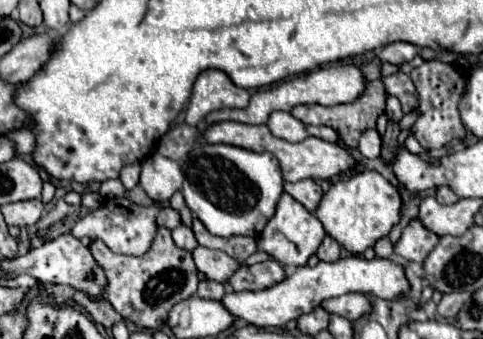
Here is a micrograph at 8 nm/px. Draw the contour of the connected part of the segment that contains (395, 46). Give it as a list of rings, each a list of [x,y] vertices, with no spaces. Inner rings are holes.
[[[390,43],[380,51],[378,57],[382,61],[388,61],[388,63],[394,63],[400,67],[402,63],[412,61],[416,55],[418,55],[418,47],[412,43]]]

